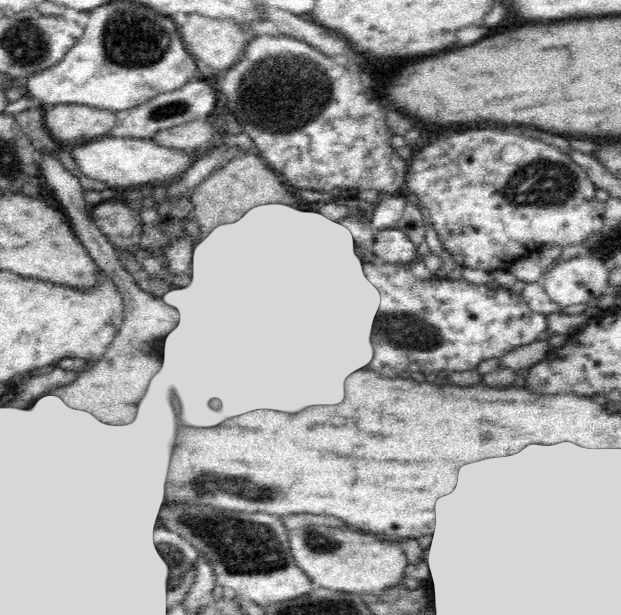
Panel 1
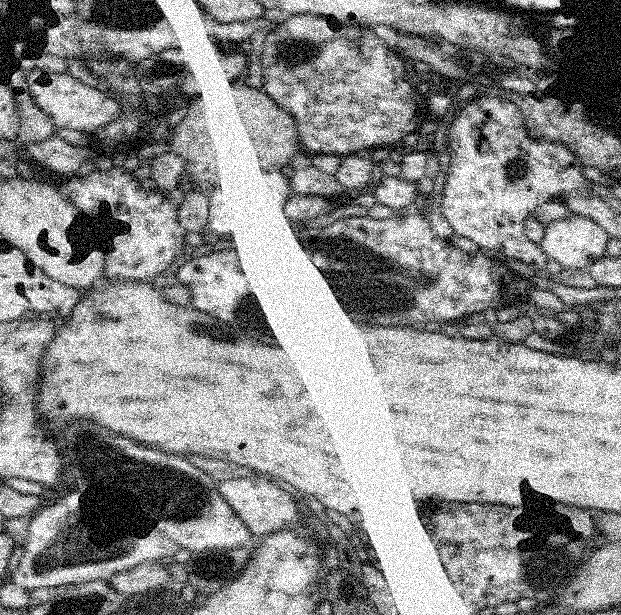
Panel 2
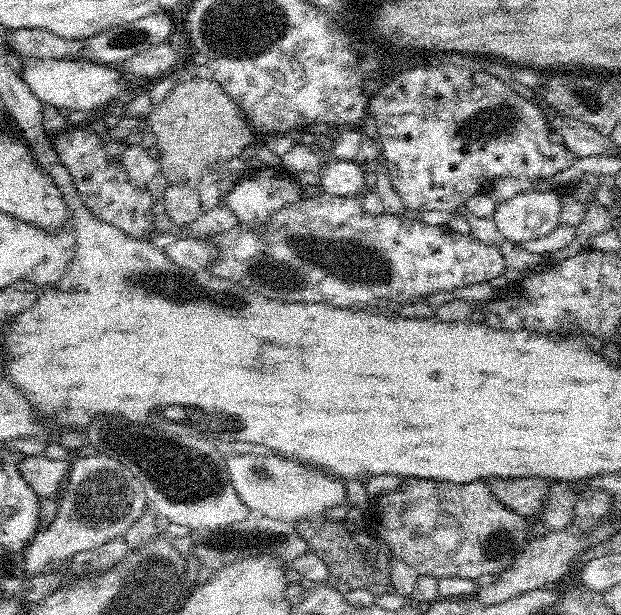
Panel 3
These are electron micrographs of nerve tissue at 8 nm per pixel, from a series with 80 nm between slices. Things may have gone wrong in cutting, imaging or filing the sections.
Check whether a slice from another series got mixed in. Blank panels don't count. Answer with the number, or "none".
none

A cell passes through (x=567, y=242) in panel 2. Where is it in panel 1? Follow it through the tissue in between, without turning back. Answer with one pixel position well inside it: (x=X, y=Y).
(x=575, y=282)

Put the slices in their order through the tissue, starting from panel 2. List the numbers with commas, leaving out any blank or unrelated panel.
2, 3, 1

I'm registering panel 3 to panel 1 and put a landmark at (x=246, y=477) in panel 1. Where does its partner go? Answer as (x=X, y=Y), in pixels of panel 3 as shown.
(x=193, y=406)

